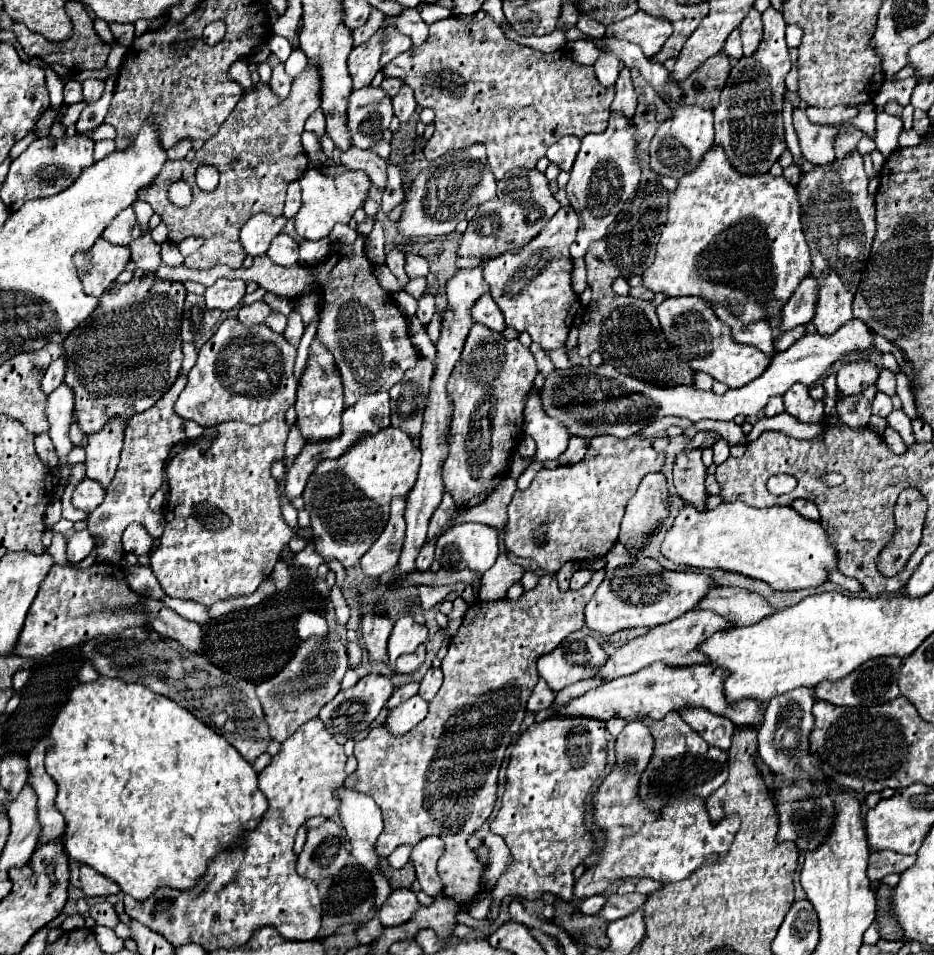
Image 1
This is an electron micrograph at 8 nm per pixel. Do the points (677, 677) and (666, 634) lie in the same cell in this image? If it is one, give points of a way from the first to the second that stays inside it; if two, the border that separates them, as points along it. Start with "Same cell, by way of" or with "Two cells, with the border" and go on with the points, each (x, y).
Two cells, with the border (606, 682), (622, 676), (635, 674), (645, 667), (658, 662), (665, 662), (673, 667), (688, 667), (709, 663)

